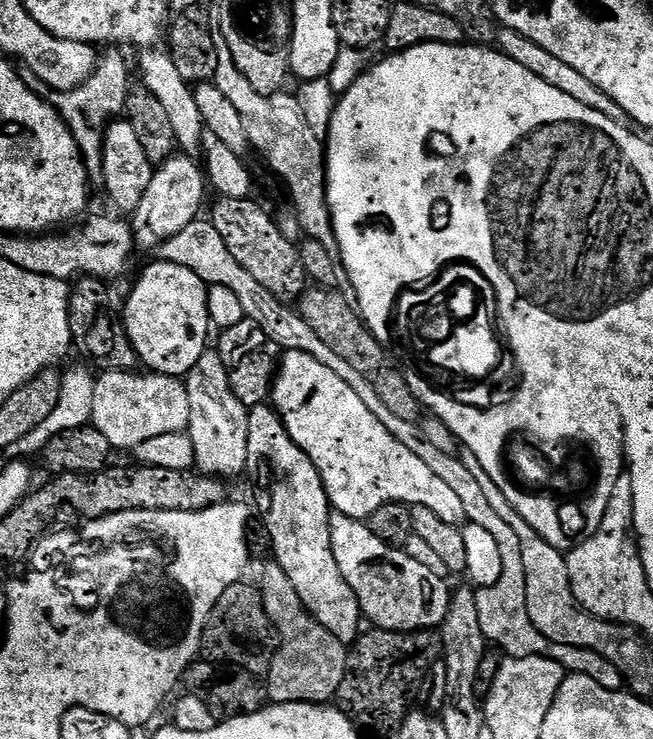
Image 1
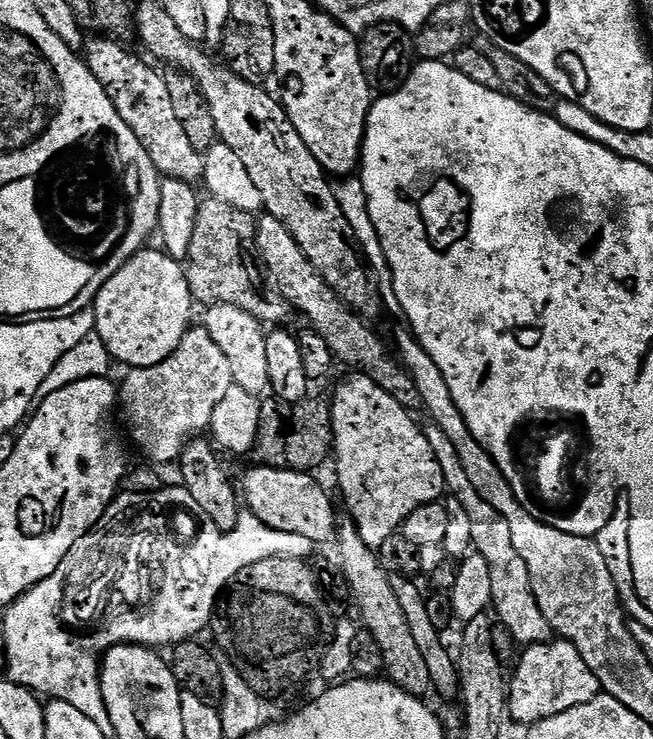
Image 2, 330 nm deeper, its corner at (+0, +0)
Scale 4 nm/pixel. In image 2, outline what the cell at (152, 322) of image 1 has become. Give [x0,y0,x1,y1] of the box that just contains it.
[94,250,194,369]

